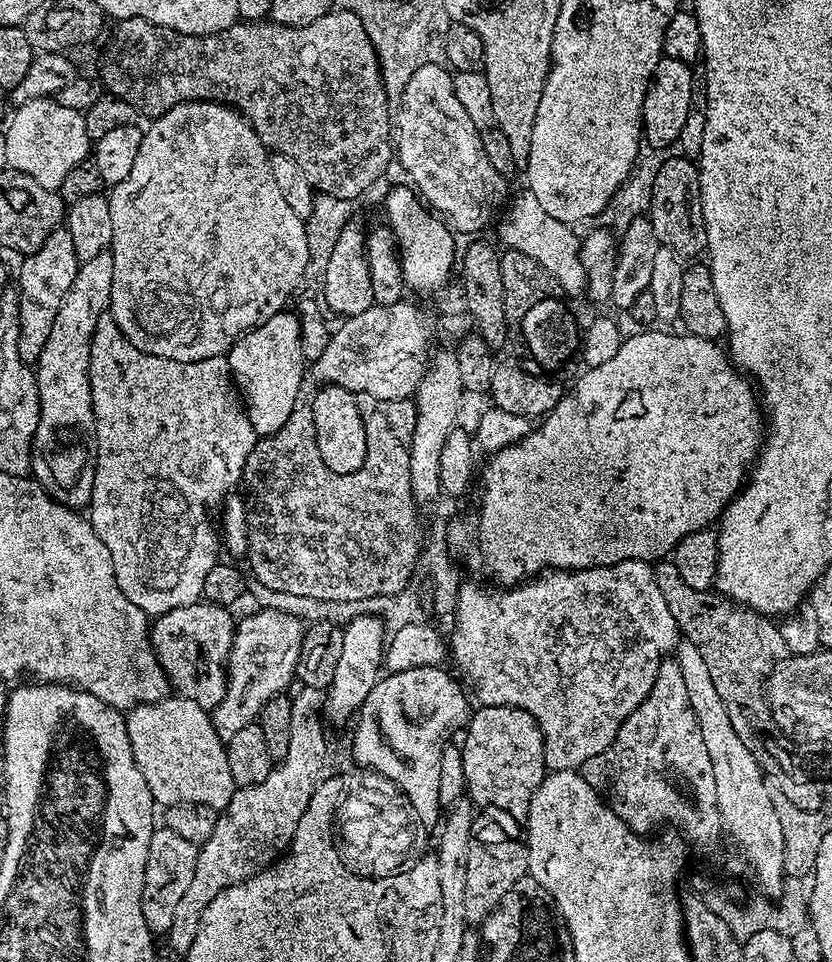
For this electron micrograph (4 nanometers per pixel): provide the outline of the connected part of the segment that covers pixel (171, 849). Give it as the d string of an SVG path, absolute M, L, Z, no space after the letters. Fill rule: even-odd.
M160 826L153 831L142 878L142 918L146 918L146 926L153 934L166 934L170 930L174 910L194 879L197 851L197 845L186 842L186 838L174 834L174 830Z

